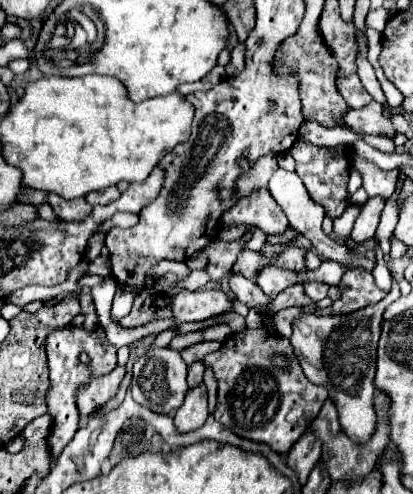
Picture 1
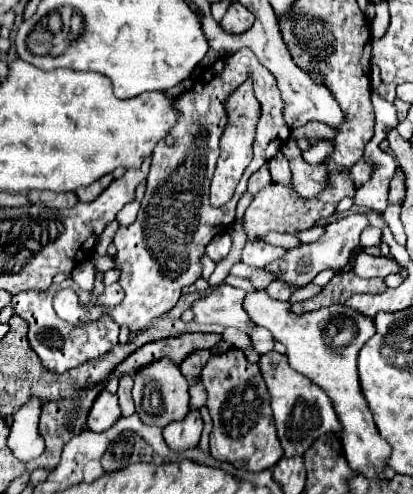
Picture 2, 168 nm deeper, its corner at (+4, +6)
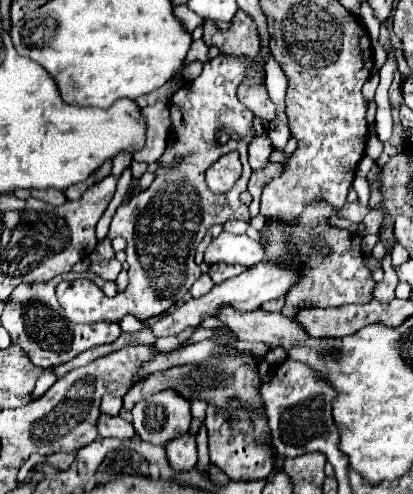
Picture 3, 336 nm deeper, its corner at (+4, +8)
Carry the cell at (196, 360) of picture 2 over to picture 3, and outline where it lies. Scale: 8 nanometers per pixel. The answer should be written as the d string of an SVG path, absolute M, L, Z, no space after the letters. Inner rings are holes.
M200 400L192 402L192 426L190 426L192 434L198 434L200 426L204 424L204 420L206 420L206 404L200 402Z

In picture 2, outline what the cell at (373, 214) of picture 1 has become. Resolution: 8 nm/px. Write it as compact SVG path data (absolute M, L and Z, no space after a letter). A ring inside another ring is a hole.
M366 212L348 214L348 216L344 216L336 222L330 222L326 226L326 234L320 240L288 250L288 254L282 260L274 262L272 266L266 266L266 270L282 272L282 276L280 276L282 282L290 282L290 284L296 284L296 286L306 286L314 280L314 276L318 272L322 272L326 268L344 268L346 262L348 262L350 252L360 244L360 234L366 226L368 226L368 214Z

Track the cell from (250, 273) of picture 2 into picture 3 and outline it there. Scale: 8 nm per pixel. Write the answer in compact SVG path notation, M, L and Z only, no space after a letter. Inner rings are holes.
M220 262L220 264L212 264L212 266L210 266L208 276L212 278L214 284L220 284L220 282L224 282L224 280L228 280L228 278L237 276L243 271L244 269L238 265L224 264L224 262Z

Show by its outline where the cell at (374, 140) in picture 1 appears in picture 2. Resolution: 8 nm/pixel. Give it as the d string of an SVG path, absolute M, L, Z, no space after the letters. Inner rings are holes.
M311 121L302 127L292 130L292 135L296 139L316 138L316 139L333 139L337 134L337 130L324 123Z

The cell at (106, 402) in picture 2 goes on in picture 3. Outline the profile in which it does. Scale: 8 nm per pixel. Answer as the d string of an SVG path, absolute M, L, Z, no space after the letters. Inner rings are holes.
M100 414L98 434L102 438L134 438L136 436L130 422L126 422L120 416L106 416L106 414Z

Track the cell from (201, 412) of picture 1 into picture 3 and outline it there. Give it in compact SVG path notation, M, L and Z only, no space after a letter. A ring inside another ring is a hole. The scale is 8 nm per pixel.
M182 434L166 444L166 458L174 470L192 470L196 466L196 436Z

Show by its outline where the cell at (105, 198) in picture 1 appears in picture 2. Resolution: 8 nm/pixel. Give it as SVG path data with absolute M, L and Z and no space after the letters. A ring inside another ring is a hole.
M106 174L106 176L100 178L98 182L94 182L94 184L90 184L90 186L84 186L84 188L76 190L76 196L80 198L80 202L92 202L92 200L96 200L96 198L110 186L112 180L114 180L112 174Z

